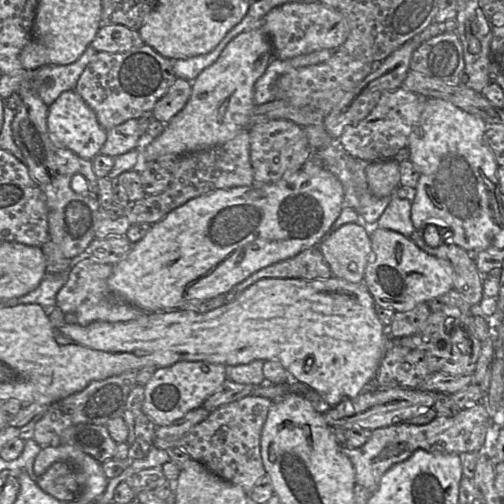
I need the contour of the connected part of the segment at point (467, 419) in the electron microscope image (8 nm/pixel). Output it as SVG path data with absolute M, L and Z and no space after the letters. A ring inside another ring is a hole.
M483 402L462 409L456 416L437 415L431 422L414 425L408 422L377 428L372 431L369 440L359 448L342 446L344 454L355 470L356 483L374 493L382 476L395 464L408 459L416 450L445 454L463 454L482 451L486 434L492 425L492 418Z

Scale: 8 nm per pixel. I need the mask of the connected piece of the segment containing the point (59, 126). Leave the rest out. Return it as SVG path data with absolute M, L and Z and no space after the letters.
M75 90L62 92L48 108L48 130L60 145L87 160L100 154L107 139L107 131L99 124L95 112Z

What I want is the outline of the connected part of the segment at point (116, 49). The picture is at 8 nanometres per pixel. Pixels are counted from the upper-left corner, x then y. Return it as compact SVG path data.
M102 25L91 46L98 52L119 53L128 52L144 44L139 31L124 25Z

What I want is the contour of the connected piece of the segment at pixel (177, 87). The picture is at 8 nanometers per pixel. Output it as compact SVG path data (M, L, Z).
M177 77L167 92L156 102L153 109L154 118L167 124L185 107L191 92L192 81Z

